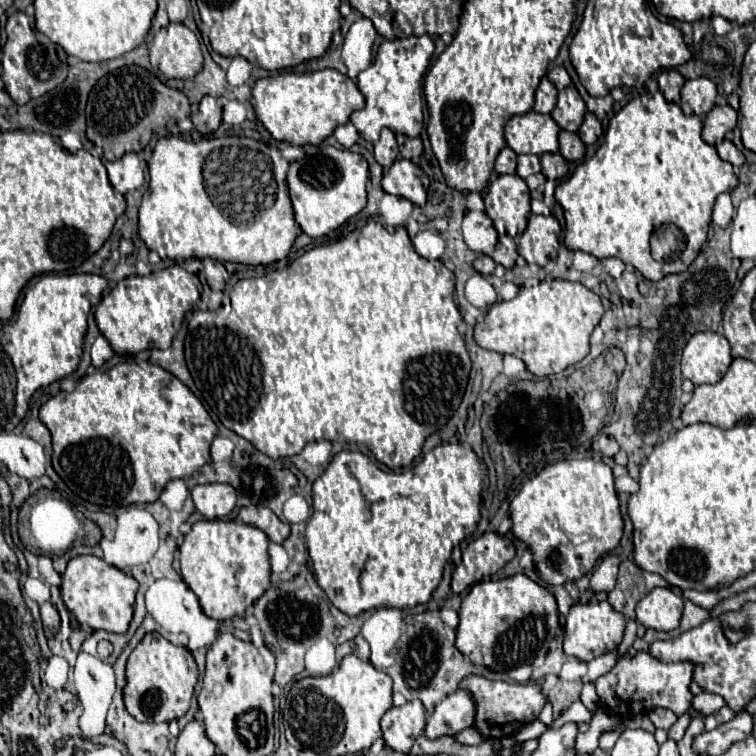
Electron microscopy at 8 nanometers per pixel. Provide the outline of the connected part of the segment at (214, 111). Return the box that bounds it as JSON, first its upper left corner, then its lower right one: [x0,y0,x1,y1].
[193,96,221,134]

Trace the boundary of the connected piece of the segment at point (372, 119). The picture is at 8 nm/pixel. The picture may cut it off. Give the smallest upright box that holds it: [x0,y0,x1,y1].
[351,36,435,142]

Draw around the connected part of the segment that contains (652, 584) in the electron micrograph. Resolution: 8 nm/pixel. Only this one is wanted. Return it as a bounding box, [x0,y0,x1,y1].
[607,560,669,618]

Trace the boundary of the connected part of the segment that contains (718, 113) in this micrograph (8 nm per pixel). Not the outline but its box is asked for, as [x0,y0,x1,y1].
[703,104,737,144]

